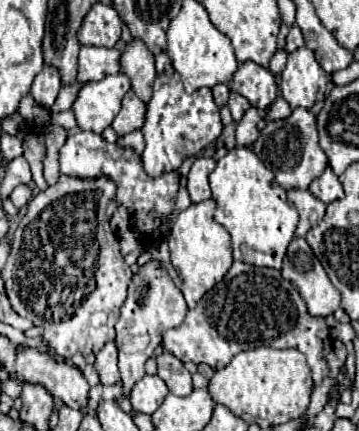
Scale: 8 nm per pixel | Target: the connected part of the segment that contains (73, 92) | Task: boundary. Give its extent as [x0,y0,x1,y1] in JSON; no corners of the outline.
[51,84,81,114]

